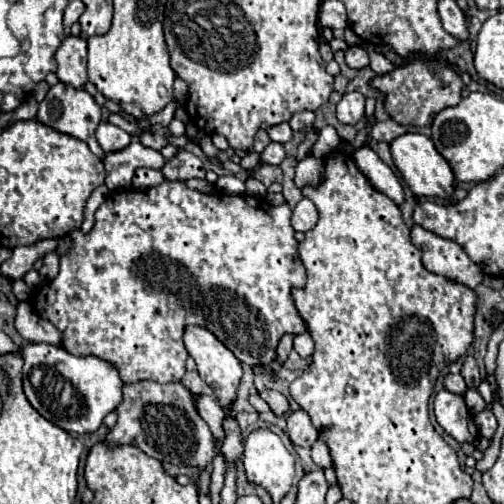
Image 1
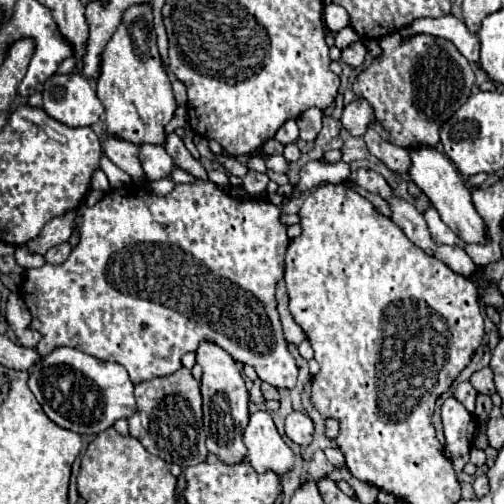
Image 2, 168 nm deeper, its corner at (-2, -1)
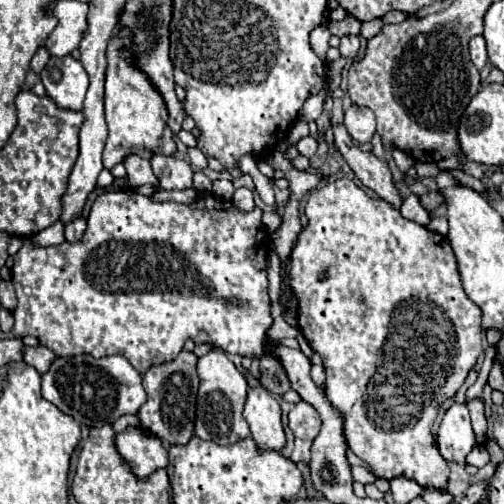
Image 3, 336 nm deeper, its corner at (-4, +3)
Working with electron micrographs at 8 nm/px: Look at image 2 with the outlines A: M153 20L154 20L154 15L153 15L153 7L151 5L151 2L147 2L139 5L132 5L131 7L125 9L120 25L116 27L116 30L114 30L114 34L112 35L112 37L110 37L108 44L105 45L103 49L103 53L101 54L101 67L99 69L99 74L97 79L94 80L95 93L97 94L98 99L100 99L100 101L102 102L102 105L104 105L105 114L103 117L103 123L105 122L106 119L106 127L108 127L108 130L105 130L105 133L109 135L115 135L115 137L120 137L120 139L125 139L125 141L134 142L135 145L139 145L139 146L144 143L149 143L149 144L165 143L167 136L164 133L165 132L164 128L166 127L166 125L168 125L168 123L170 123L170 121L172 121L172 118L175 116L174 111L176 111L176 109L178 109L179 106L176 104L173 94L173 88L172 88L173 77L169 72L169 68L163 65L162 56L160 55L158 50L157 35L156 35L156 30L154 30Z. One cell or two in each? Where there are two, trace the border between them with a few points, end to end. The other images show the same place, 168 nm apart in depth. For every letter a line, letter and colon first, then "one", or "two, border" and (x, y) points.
A: one

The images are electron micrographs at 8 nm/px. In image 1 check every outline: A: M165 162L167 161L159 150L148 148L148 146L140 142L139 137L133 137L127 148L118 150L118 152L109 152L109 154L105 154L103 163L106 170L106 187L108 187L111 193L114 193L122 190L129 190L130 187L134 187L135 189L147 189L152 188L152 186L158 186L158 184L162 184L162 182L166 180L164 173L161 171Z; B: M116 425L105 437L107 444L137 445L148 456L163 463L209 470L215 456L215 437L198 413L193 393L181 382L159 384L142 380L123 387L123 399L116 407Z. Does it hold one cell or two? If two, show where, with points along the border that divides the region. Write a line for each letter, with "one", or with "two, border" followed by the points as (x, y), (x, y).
A: two, border (160, 169), (144, 166), (138, 167), (133, 172), (131, 186)
B: one

